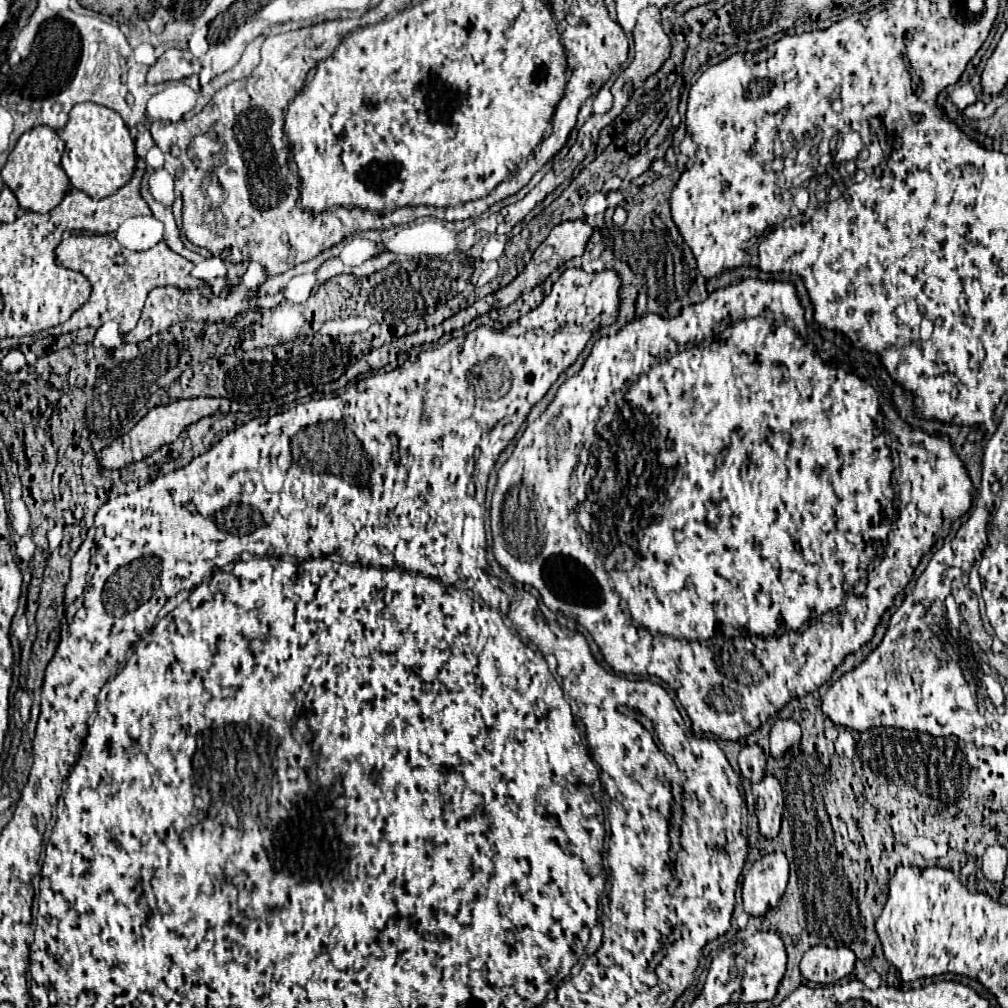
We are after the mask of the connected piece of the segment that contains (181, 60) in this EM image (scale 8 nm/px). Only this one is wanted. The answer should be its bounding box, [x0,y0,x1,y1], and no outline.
[147,48,199,84]

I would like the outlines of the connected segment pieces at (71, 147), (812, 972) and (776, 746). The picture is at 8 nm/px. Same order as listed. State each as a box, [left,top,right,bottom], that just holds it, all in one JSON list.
[[59,102,135,200],[799,946,856,985],[771,720,801,756]]

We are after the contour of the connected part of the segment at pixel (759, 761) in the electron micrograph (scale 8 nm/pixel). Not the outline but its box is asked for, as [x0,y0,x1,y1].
[739,744,765,782]

